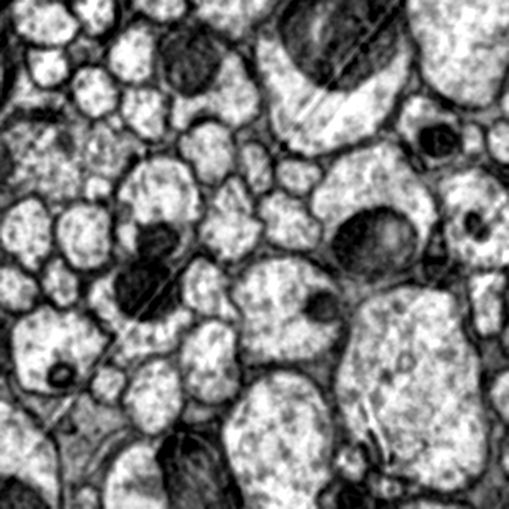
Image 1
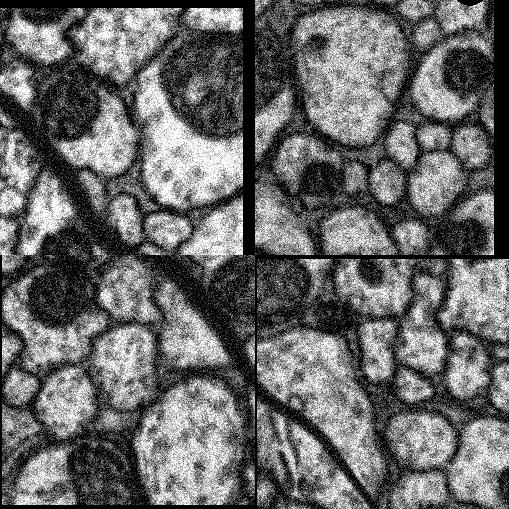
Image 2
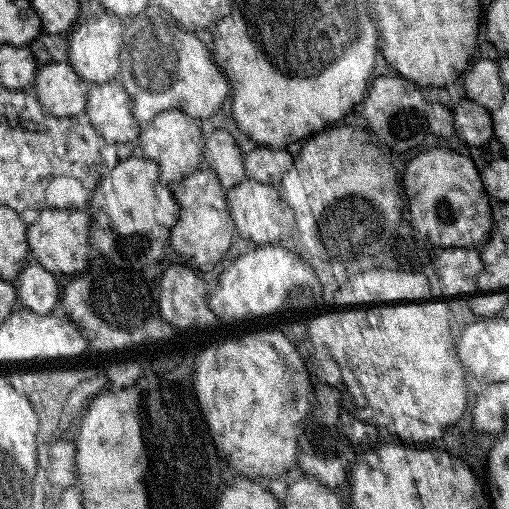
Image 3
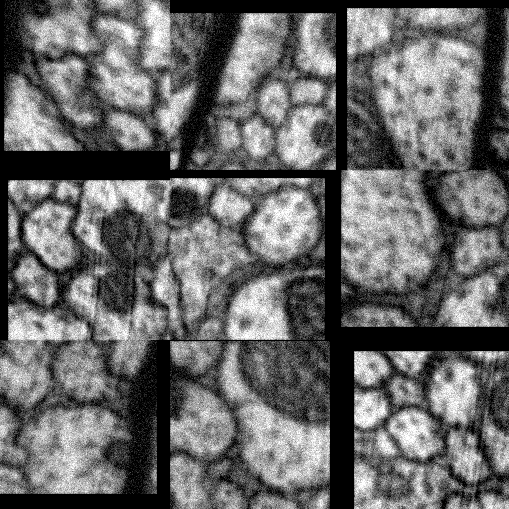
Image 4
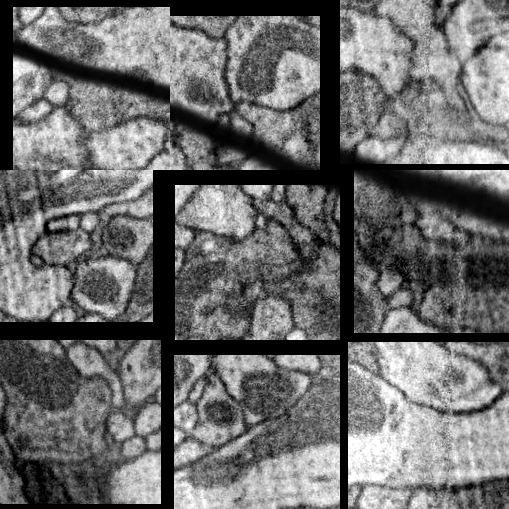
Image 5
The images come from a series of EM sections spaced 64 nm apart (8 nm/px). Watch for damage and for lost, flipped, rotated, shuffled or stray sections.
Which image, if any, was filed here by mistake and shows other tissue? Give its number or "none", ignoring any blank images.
5

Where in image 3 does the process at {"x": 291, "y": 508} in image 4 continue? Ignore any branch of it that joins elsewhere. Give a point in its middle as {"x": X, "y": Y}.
{"x": 265, "y": 165}

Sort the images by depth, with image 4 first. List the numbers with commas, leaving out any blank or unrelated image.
4, 2, 1, 3

